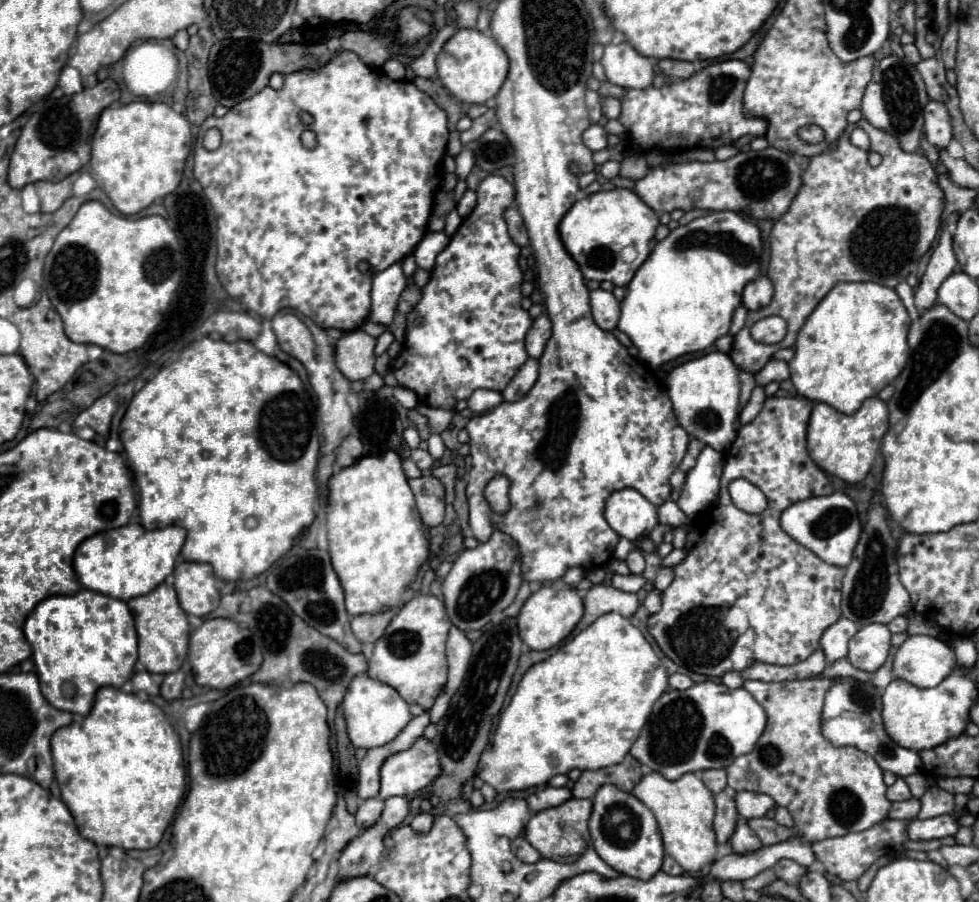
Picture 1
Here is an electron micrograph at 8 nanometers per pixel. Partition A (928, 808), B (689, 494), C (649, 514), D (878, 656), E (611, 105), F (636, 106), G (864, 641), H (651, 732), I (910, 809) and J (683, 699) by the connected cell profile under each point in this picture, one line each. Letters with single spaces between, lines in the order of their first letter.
A
B
C
D G
E
F
H J
I

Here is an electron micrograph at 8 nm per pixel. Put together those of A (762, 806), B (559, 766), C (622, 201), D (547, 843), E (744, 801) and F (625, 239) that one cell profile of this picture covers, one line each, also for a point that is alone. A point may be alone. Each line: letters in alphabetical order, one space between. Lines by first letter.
A E
B
C F
D

